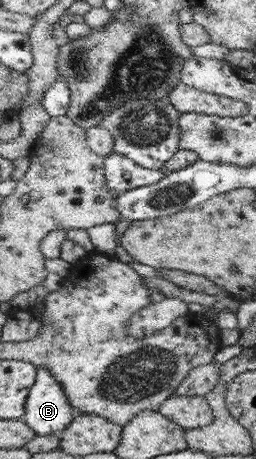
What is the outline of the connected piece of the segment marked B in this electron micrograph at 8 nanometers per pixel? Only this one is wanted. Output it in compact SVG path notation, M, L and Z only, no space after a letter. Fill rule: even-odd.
M39 366L36 385L28 398L28 413L23 420L27 421L39 435L62 434L71 426L77 415L78 412L72 405L65 387L57 380L56 375L50 368Z

